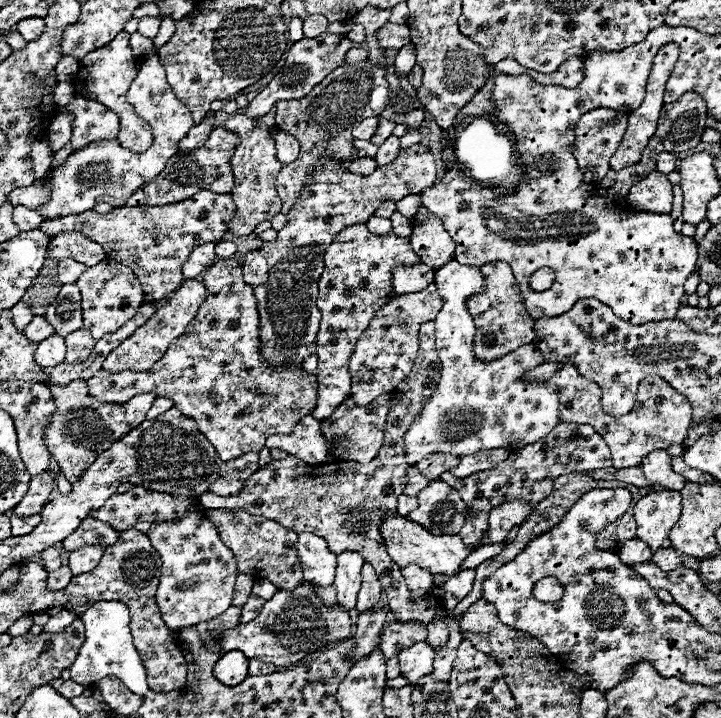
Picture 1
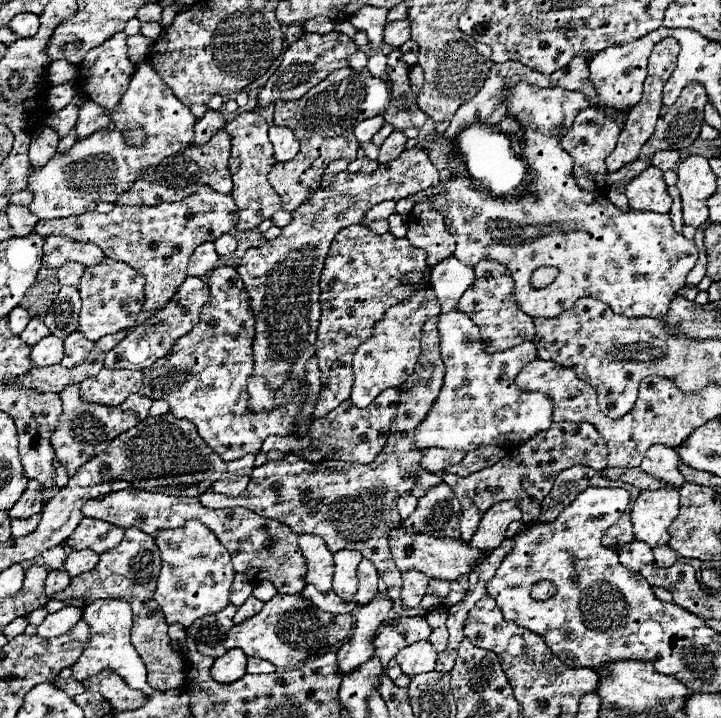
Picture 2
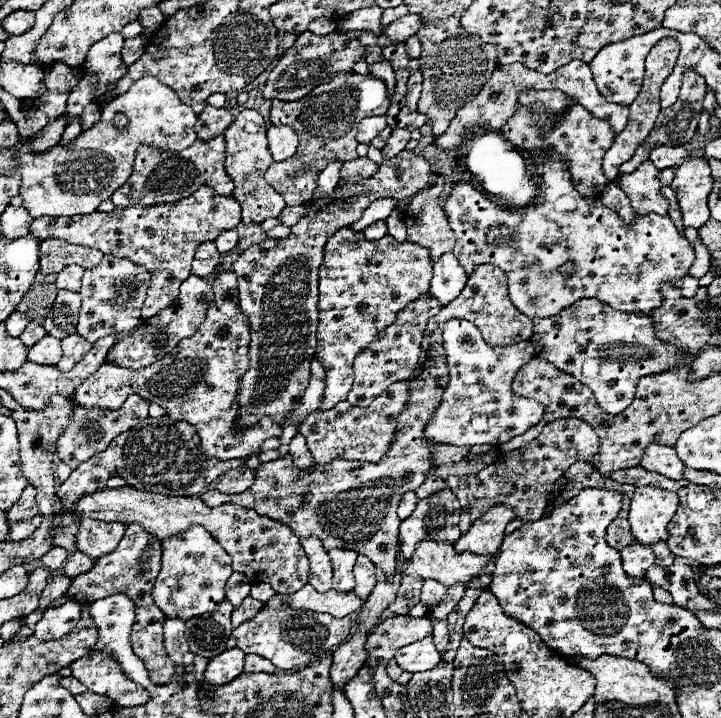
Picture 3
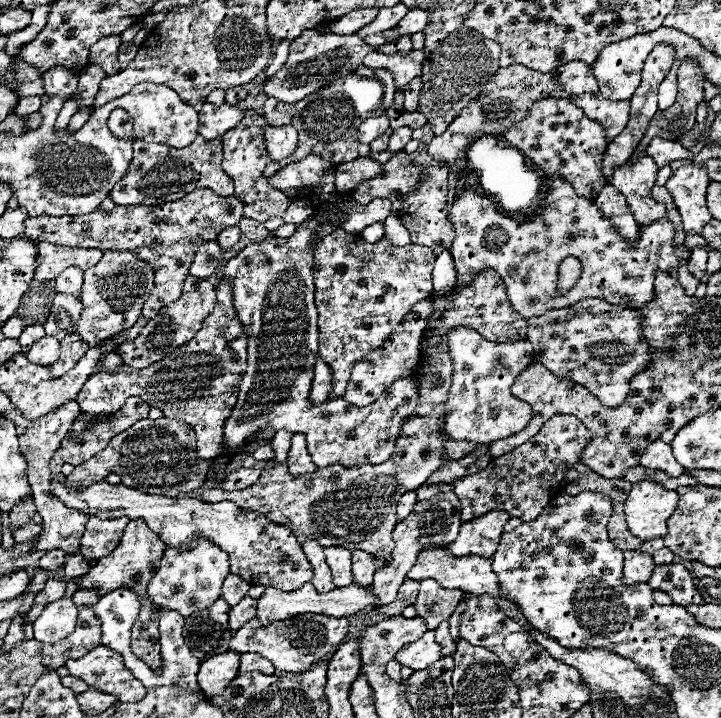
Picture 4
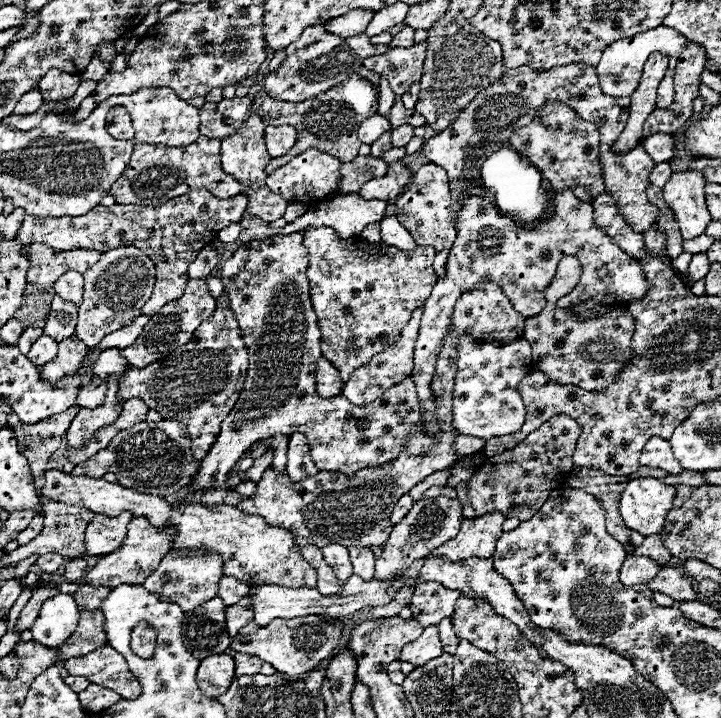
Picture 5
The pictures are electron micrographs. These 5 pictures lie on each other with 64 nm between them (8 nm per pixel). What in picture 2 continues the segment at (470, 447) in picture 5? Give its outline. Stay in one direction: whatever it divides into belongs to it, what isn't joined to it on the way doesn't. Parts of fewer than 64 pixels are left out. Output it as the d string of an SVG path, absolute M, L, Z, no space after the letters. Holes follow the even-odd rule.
M432 448L422 456L422 470L430 474L438 474L450 464L458 464L464 458L464 452L446 452L442 448Z

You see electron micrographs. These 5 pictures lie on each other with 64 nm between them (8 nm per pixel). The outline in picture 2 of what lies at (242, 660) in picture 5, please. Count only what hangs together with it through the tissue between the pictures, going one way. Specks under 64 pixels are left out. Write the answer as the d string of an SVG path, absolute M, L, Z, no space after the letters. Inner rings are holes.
M248 658L248 674L272 674L272 672L276 672L274 664L258 658Z

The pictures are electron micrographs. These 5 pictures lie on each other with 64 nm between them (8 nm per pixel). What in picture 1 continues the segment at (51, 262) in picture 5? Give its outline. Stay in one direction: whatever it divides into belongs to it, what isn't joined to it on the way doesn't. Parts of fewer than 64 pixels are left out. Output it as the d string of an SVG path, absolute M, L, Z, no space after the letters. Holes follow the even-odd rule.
M66 232L52 238L48 256L56 262L64 258L72 258L86 266L94 266L106 258L106 250L98 242L84 236L82 232Z

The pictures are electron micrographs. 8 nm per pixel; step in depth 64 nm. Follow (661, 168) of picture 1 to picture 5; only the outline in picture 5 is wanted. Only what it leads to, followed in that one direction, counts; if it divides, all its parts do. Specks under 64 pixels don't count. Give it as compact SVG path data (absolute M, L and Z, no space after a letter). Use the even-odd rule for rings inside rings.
M652 134L642 144L656 164L668 162L676 156L676 140L670 134Z

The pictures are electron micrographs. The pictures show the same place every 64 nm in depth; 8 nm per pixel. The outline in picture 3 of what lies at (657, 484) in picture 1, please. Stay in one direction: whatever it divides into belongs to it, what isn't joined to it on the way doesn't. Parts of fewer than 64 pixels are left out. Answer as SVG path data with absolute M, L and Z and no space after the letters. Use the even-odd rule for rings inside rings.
M650 444L644 452L644 458L642 458L640 466L650 470L650 472L658 472L658 474L662 474L670 480L682 480L684 464L682 464L682 460L678 460L672 446Z

